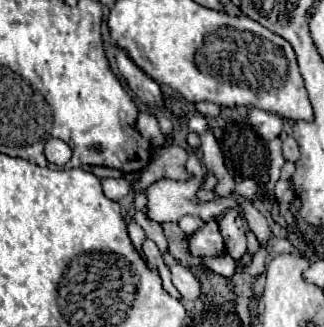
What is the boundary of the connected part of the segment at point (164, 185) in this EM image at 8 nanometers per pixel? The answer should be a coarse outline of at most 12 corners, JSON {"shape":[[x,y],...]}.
{"shape":[[198,151],[188,153],[189,181],[159,179],[145,189],[149,219],[195,215],[221,221],[242,207],[234,199],[197,199],[203,176]]}

